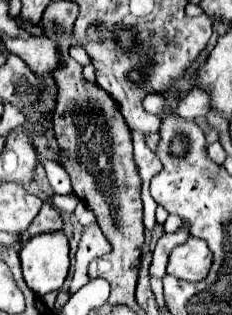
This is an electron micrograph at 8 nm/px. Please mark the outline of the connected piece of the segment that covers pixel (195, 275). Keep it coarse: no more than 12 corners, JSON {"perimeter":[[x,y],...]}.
{"perimeter":[[199,238],[179,244],[167,262],[177,280],[201,282],[211,250]]}

